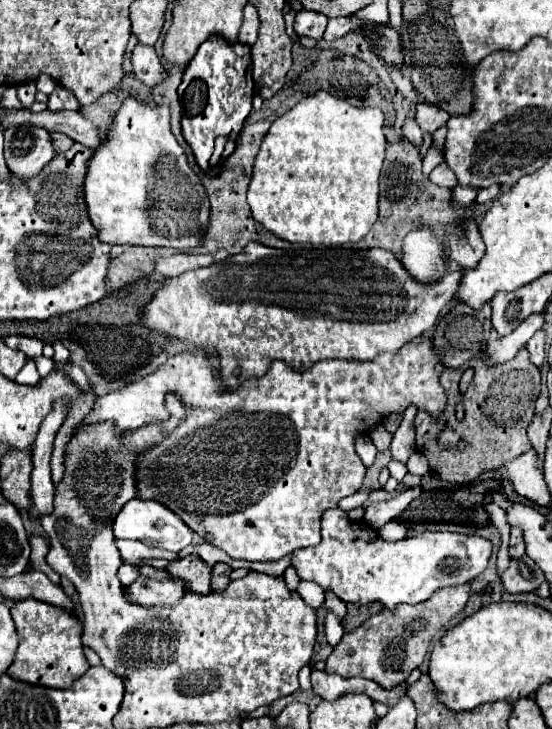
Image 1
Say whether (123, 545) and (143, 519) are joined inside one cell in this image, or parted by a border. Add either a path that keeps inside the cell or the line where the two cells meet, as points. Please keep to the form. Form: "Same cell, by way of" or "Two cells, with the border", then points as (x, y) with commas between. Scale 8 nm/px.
Two cells, with the border (115, 539), (136, 540)

